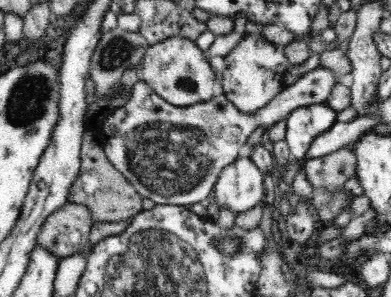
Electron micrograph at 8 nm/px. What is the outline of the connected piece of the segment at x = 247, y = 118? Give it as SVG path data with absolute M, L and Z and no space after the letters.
M319 66L314 70L303 74L296 82L290 86L285 86L281 93L278 93L265 107L258 109L255 113L243 113L241 110L237 109L237 106L233 102L229 101L229 98L225 94L220 94L218 96L213 96L209 101L201 102L200 104L193 104L190 106L176 106L163 99L163 97L157 95L155 90L149 87L149 84L146 81L139 79L137 83L132 87L130 91L130 96L128 97L127 102L122 107L118 107L113 110L109 115L106 116L106 119L100 123L98 126L94 125L96 128L90 129L93 132L93 135L97 137L97 140L102 143L104 148L105 155L109 158L109 161L117 168L126 178L127 181L139 192L143 197L147 199L152 199L156 204L167 204L167 205L182 205L182 206L191 206L193 204L203 201L209 197L209 193L214 190L214 185L218 180L219 174L223 168L226 168L228 165L231 165L237 157L245 153L245 143L249 139L249 135L257 129L257 127L267 127L271 128L275 123L279 121L285 121L289 113L293 109L307 105L315 105L319 103L324 103L331 93L331 89L335 87L336 83L340 81L335 78L335 72L331 68L325 68Z

